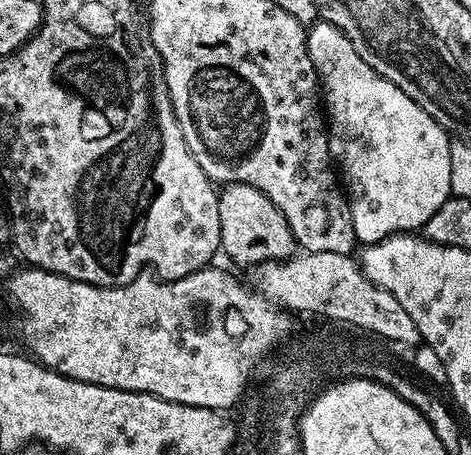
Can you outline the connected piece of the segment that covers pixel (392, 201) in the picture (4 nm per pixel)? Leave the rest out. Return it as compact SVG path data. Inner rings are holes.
M316 22L306 29L306 33L309 58L319 77L325 116L329 121L327 145L331 147L334 163L349 193L356 241L363 246L378 244L386 236L411 234L422 229L451 196L449 134L436 120L429 118L409 94L377 74L377 70L357 54L351 39L341 30L326 22Z

